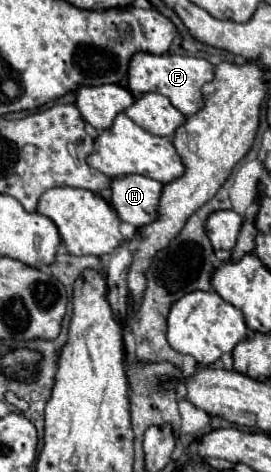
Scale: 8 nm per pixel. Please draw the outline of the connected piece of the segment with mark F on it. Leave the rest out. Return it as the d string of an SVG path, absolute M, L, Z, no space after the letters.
M135 53L129 61L127 87L133 93L157 91L165 95L183 115L193 115L203 107L201 87L203 83L213 79L213 65L201 57L183 57L183 55L151 55L151 53Z

